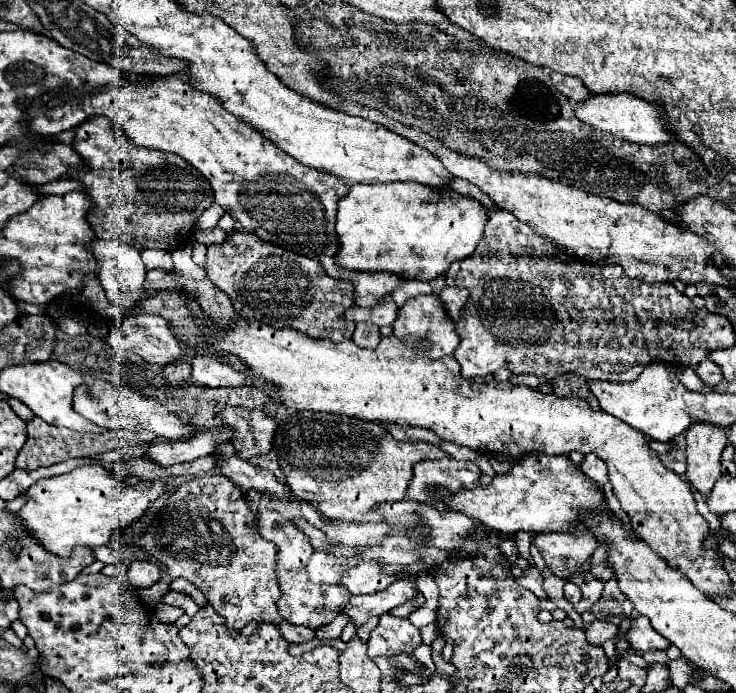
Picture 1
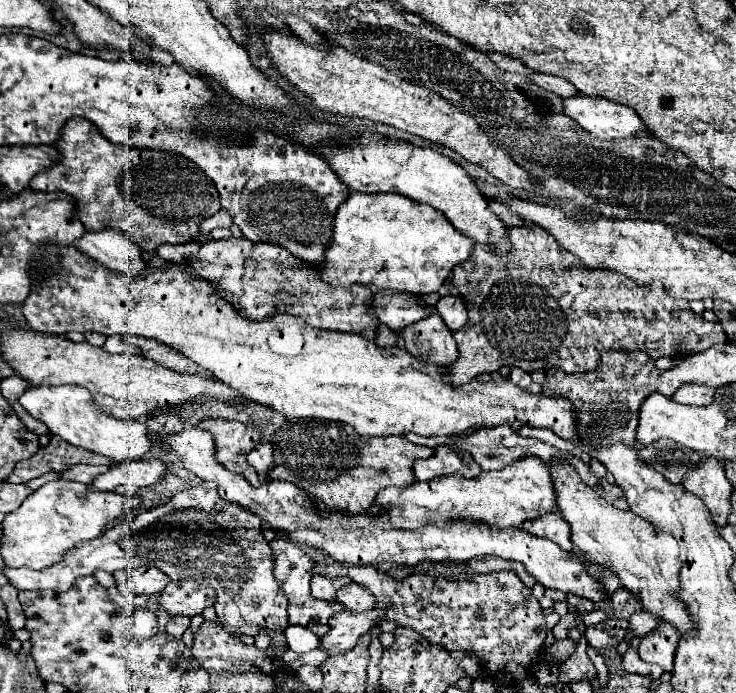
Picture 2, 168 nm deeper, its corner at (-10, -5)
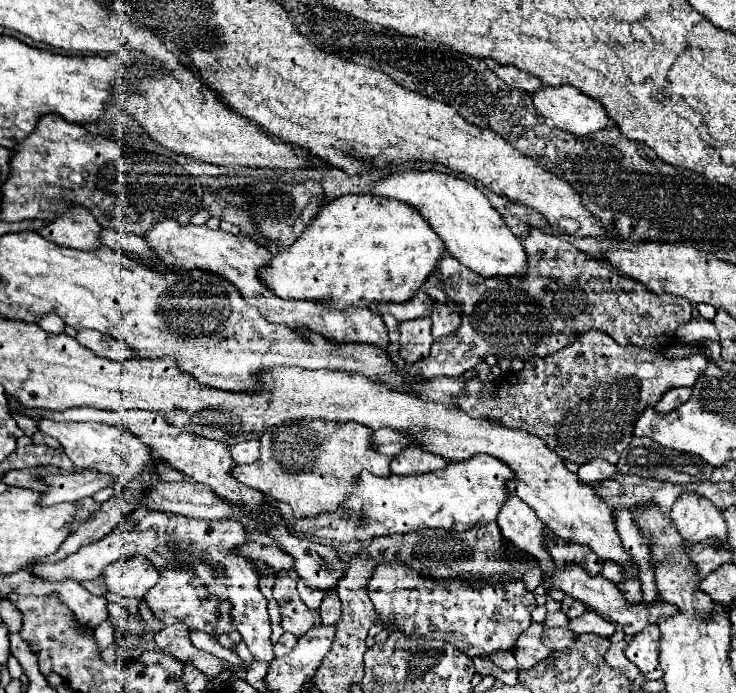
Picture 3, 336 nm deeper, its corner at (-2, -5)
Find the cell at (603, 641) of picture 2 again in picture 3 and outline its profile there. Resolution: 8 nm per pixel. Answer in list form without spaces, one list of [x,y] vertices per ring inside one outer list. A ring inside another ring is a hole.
[[[546,628],[546,648],[550,646],[550,650],[562,650],[566,646],[570,646],[574,642],[574,632],[566,630],[566,628]]]

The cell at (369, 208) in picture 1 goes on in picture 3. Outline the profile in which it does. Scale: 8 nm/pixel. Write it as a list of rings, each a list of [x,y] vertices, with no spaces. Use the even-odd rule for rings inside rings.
[[[350,194],[324,204],[290,248],[278,250],[270,262],[258,268],[258,278],[280,298],[330,302],[338,310],[344,310],[346,306],[370,306],[370,302],[406,302],[420,290],[444,250],[438,234],[418,216],[418,212],[414,212],[414,208],[372,194]]]

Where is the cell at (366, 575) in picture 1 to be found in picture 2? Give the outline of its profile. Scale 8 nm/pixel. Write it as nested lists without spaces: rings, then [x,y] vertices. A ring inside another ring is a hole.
[[[350,582],[344,588],[340,588],[336,592],[336,600],[342,602],[352,612],[366,612],[366,610],[372,610],[376,606],[374,594],[356,582]]]

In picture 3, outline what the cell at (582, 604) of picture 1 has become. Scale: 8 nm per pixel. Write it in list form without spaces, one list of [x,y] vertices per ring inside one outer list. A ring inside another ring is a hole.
[[[532,622],[530,628],[526,628],[516,644],[514,644],[514,658],[516,658],[516,670],[528,670],[532,668],[536,662],[540,662],[542,658],[546,658],[550,654],[550,650],[546,646],[542,646],[542,632],[544,626],[538,622]]]

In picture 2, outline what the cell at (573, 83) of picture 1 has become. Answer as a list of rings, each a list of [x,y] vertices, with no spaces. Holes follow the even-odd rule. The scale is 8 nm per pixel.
[[[530,74],[530,78],[534,80],[534,84],[562,96],[562,98],[572,98],[572,96],[578,96],[578,90],[574,88],[574,84],[566,82],[564,78],[560,76],[550,76],[550,74]]]

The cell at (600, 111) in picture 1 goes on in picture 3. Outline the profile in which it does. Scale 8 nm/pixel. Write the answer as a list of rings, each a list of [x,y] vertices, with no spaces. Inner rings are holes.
[[[542,86],[532,94],[532,102],[540,116],[572,134],[586,136],[606,128],[610,122],[602,104],[578,92],[574,86]]]

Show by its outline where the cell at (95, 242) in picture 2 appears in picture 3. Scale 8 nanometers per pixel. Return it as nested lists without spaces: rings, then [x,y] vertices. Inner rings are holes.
[[[72,206],[62,216],[54,218],[50,224],[40,228],[38,234],[44,236],[46,240],[62,244],[62,246],[88,250],[88,248],[102,246],[98,240],[100,230],[102,228],[94,220],[94,216],[90,212],[86,212],[86,208]]]

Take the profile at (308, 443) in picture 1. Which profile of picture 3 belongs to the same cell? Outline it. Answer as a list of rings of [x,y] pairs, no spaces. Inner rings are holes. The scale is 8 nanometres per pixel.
[[[310,422],[310,424],[280,424],[270,428],[270,432],[264,432],[262,436],[262,448],[260,458],[252,464],[238,464],[230,472],[234,478],[250,488],[256,488],[264,492],[266,496],[272,496],[276,502],[286,502],[294,510],[294,518],[306,518],[306,516],[318,516],[322,512],[332,512],[346,500],[346,496],[352,492],[358,476],[362,470],[374,472],[376,476],[390,476],[390,460],[388,456],[378,454],[372,446],[372,432],[366,432],[360,424],[322,424],[322,422]]]

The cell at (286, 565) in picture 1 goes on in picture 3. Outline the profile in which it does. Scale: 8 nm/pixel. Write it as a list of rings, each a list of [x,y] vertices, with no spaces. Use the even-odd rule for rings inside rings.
[[[286,572],[286,576],[282,576],[282,580],[276,580],[272,594],[280,604],[280,612],[282,612],[282,628],[294,636],[304,636],[310,628],[318,626],[318,612],[306,608],[306,604],[302,604],[302,600],[298,600],[298,592],[294,592],[298,582],[298,576],[294,576],[292,572]]]

